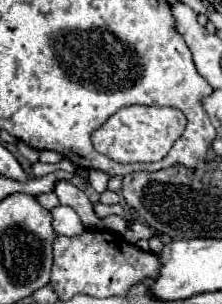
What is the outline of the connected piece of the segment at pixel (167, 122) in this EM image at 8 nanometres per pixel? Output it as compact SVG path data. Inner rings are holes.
M127 106L115 112L99 130L93 132L93 146L97 152L115 162L155 162L167 156L175 140L185 130L187 118L181 110L163 106Z

